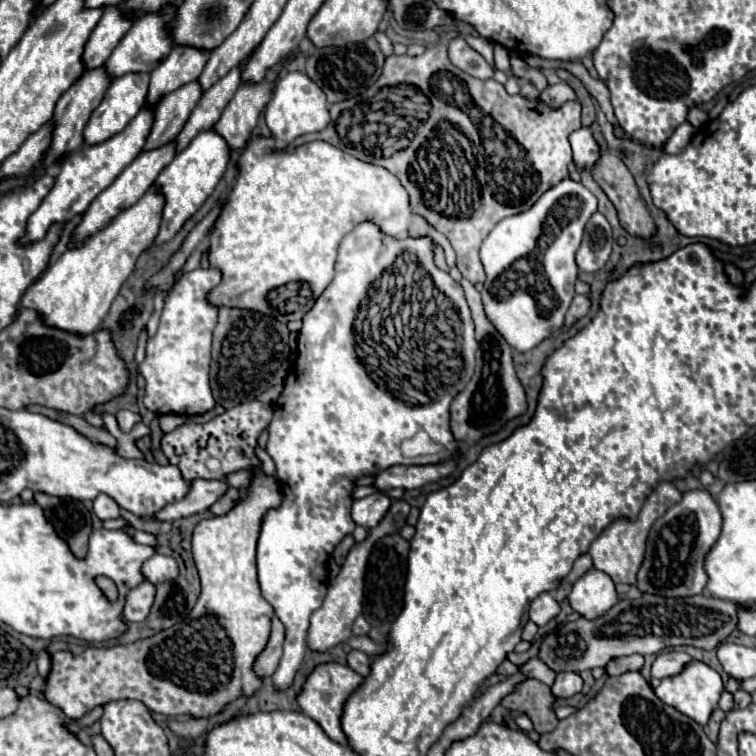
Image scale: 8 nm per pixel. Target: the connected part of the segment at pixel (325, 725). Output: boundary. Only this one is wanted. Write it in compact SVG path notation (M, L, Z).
M325 662L313 668L313 672L305 678L301 692L297 694L297 704L301 706L303 714L307 714L309 718L313 718L323 730L325 734L339 742L339 744L347 744L347 738L341 730L341 710L343 710L343 702L347 700L347 696L363 682L363 676L359 676L357 672L353 672L349 666L337 664L337 662Z

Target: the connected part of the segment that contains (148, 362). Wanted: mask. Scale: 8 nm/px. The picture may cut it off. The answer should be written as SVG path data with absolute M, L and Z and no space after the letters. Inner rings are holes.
M197 268L173 286L159 318L157 334L147 342L147 356L139 366L145 376L145 406L155 414L205 414L215 406L209 388L211 334L217 324L217 310L205 302L207 290L219 284L219 270Z

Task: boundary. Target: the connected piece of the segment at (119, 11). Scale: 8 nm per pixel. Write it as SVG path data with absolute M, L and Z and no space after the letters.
M115 6L115 10L105 10L99 24L91 32L81 62L85 70L95 70L105 64L105 60L111 56L113 48L119 44L119 40L127 34L133 20L123 18L123 8Z

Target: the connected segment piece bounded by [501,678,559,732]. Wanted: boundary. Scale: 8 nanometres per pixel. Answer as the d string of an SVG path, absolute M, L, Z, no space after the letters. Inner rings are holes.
M527 678L527 680L519 682L515 686L515 690L501 700L501 704L505 708L525 712L533 720L533 726L537 732L555 730L559 720L551 708L553 702L555 702L555 698L551 696L549 686L535 678Z

